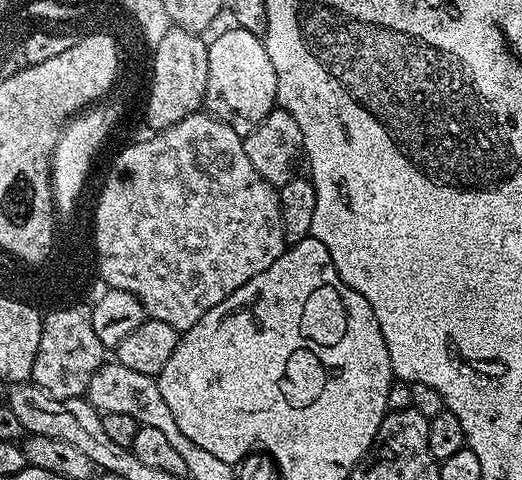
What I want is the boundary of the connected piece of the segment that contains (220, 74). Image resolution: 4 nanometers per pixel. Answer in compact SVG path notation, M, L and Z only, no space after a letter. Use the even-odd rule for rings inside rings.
M239 26L231 27L218 33L208 44L208 81L203 107L208 115L215 116L223 124L231 126L238 135L245 137L277 107L278 74L274 74L274 62L270 62L270 54L266 54L266 46L257 33Z

